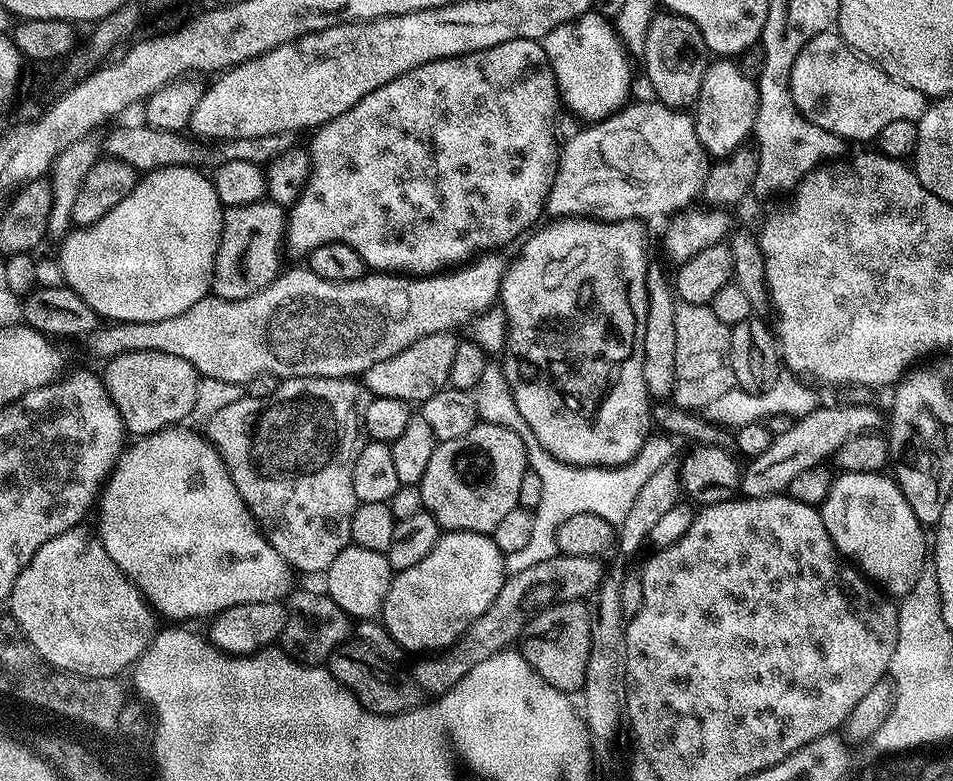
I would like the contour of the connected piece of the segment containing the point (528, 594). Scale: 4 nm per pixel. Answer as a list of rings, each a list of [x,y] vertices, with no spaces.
[[[557,554],[546,558],[546,562],[538,562],[538,566],[529,566],[527,570],[511,573],[505,579],[502,590],[498,590],[498,598],[494,598],[494,602],[490,602],[488,609],[457,638],[452,647],[443,649],[439,653],[440,660],[432,660],[436,658],[421,659],[424,661],[413,670],[412,676],[400,672],[404,670],[401,670],[397,665],[378,658],[378,654],[373,648],[359,642],[345,642],[339,648],[335,648],[332,651],[332,657],[326,661],[326,667],[339,684],[346,686],[346,690],[350,690],[356,695],[358,702],[367,712],[373,712],[379,716],[397,716],[403,712],[410,712],[417,703],[416,696],[412,693],[416,688],[416,684],[422,691],[429,692],[429,697],[439,698],[443,696],[459,680],[466,678],[466,674],[470,674],[470,670],[474,670],[474,666],[486,662],[486,658],[490,658],[490,654],[498,654],[511,649],[519,641],[524,629],[528,626],[528,621],[532,619],[535,613],[543,612],[544,609],[552,607],[555,603],[565,604],[571,600],[584,600],[599,592],[600,584],[604,581],[606,575],[604,562],[603,559],[595,556],[578,558],[577,556]]]

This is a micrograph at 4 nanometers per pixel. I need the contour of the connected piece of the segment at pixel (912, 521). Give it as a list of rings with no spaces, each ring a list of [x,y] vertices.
[[[840,472],[833,479],[832,489],[822,507],[820,517],[824,520],[826,530],[845,561],[851,562],[873,585],[879,586],[889,597],[902,598],[918,582],[918,574],[926,567],[926,557],[930,548],[924,545],[925,525],[921,524],[914,510],[900,493],[895,479],[887,475],[871,472],[870,474],[854,474]]]

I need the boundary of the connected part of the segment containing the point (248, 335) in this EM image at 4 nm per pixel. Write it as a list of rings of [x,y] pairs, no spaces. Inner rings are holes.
[[[484,254],[471,262],[465,263],[463,266],[457,267],[455,270],[446,270],[441,274],[433,274],[431,276],[409,278],[404,274],[365,274],[361,280],[342,282],[341,284],[326,282],[322,278],[318,278],[318,274],[314,274],[307,266],[300,266],[300,268],[290,269],[289,272],[288,269],[281,271],[276,280],[270,282],[270,286],[258,290],[258,294],[250,294],[250,298],[223,300],[209,294],[198,302],[194,302],[194,306],[190,306],[190,310],[186,310],[174,318],[162,318],[162,322],[112,322],[107,326],[101,326],[101,328],[94,330],[87,336],[86,344],[88,344],[89,354],[97,356],[100,362],[110,361],[118,354],[126,354],[127,352],[174,354],[178,358],[186,358],[186,362],[190,362],[190,366],[194,366],[201,377],[218,378],[222,382],[234,382],[241,386],[247,385],[248,380],[258,374],[274,374],[281,378],[291,378],[293,376],[356,378],[366,370],[370,370],[370,366],[374,366],[374,362],[386,362],[386,358],[394,358],[394,354],[406,350],[406,346],[418,342],[418,338],[426,338],[430,334],[438,334],[439,332],[452,332],[456,330],[459,324],[464,323],[465,325],[472,317],[479,315],[487,308],[493,307],[498,300],[500,280],[504,276],[505,269],[505,265],[503,263],[499,264],[495,260],[496,258],[495,255]]]

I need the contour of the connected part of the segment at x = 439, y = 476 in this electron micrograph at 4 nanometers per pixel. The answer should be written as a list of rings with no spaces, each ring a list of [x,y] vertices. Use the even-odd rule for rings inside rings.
[[[477,423],[462,438],[437,443],[418,485],[427,512],[449,532],[491,534],[518,506],[522,474],[530,471],[524,443],[509,428]]]

